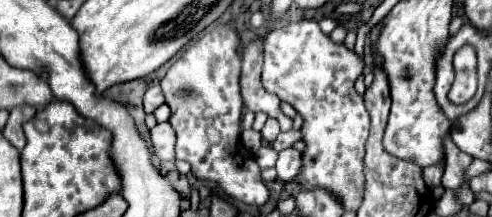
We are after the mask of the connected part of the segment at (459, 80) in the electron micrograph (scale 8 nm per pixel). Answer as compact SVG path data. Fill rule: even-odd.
M470 45L454 55L454 67L456 79L448 95L452 103L466 103L476 93L476 53Z

